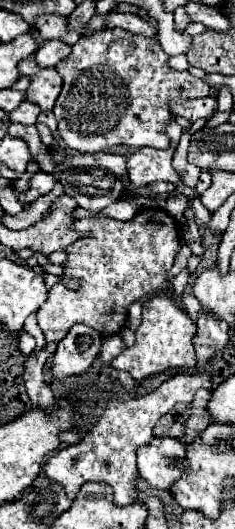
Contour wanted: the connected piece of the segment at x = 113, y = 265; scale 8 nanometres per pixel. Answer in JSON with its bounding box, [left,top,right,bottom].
[38,209,180,343]

